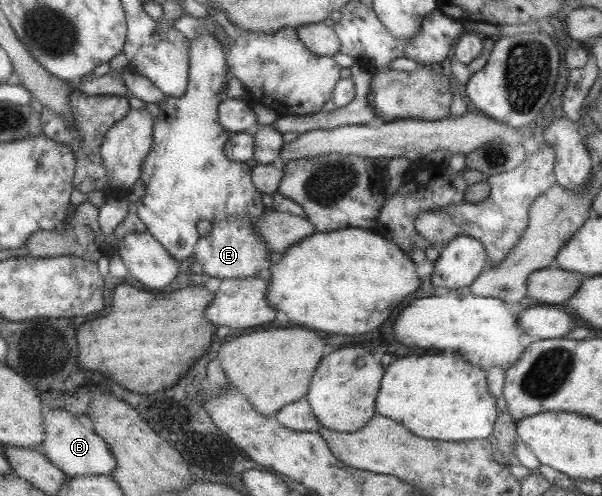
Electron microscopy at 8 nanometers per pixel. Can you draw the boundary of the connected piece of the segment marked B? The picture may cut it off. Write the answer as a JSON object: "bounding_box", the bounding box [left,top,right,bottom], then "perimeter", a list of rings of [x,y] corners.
{"bounding_box":[41,406,115,478],"perimeter":[[[54,406],[43,415],[43,425],[45,435],[41,452],[69,478],[83,475],[108,476],[115,470],[115,457],[103,439],[93,431],[92,422],[86,417],[75,416]]]}

